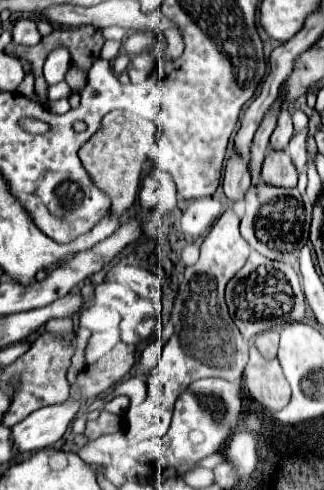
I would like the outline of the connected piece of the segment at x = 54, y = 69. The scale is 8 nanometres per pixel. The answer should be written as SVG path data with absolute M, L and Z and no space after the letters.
M57 47L57 51L51 51L45 61L45 79L49 85L55 85L65 79L65 73L71 65L71 55L67 47Z

